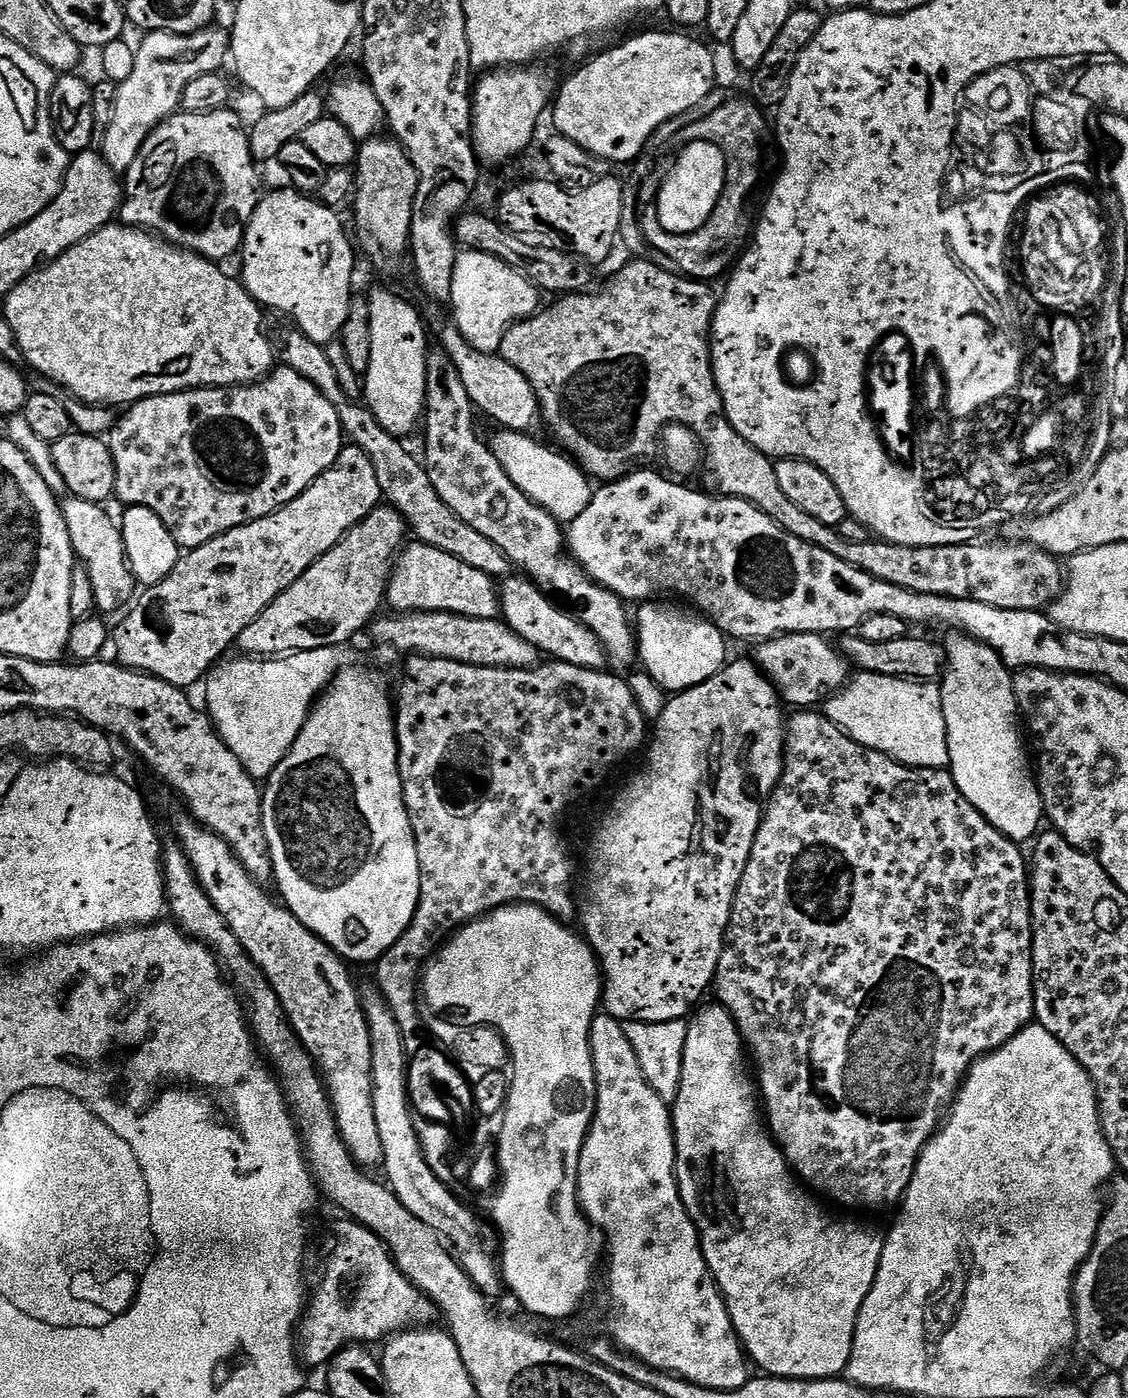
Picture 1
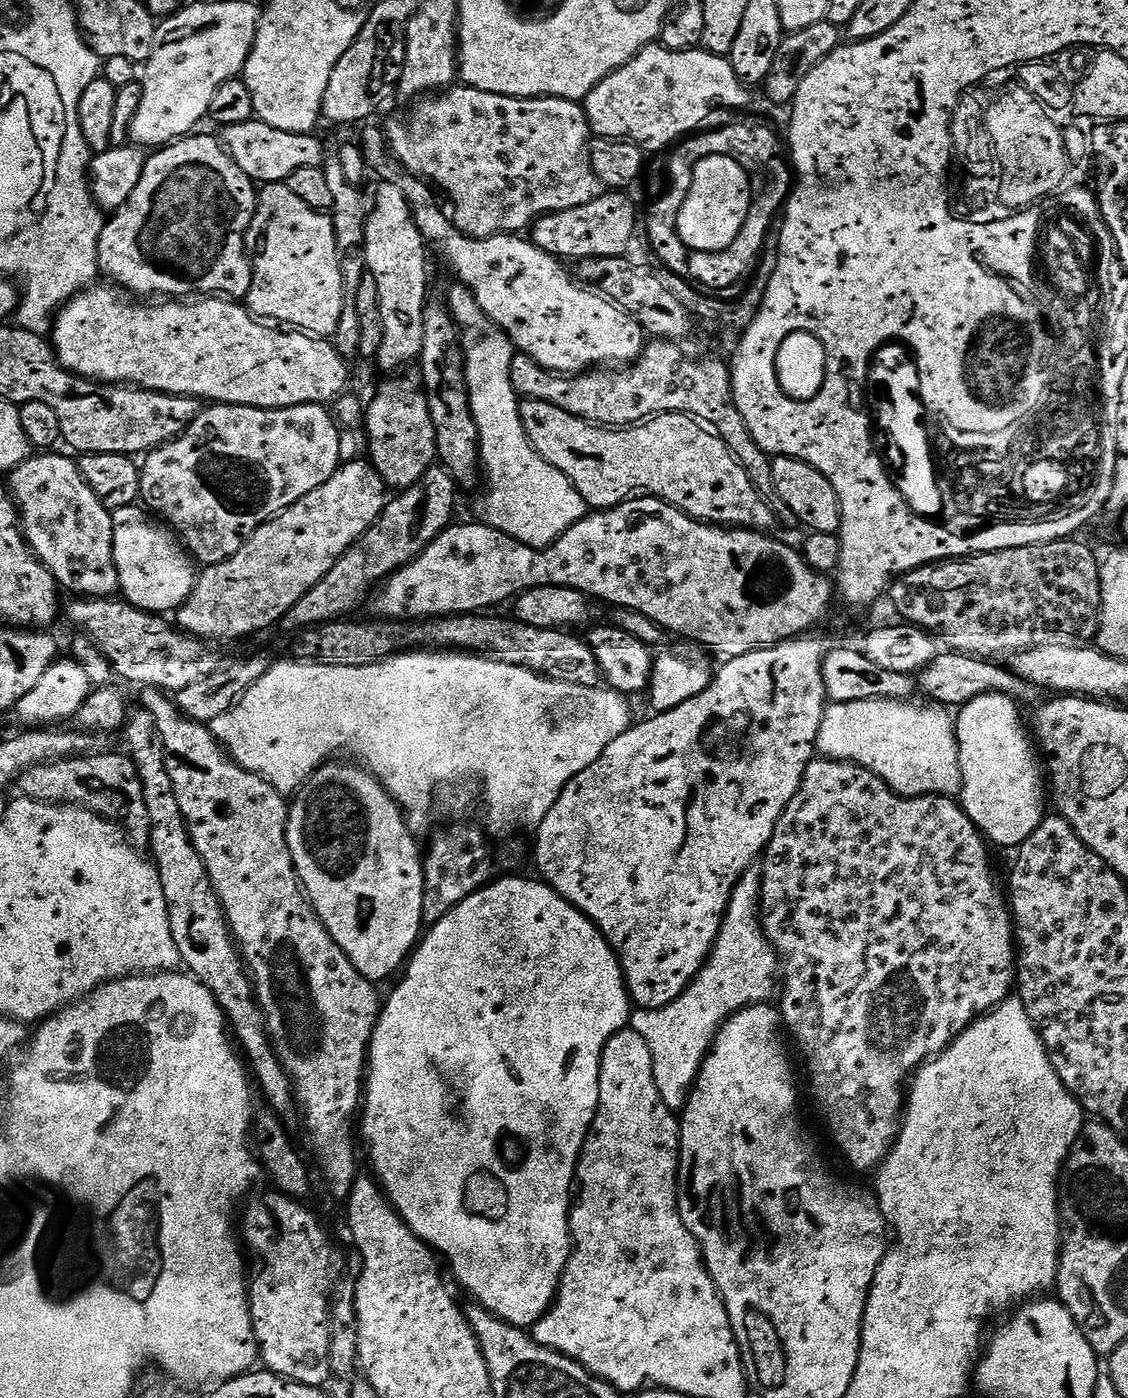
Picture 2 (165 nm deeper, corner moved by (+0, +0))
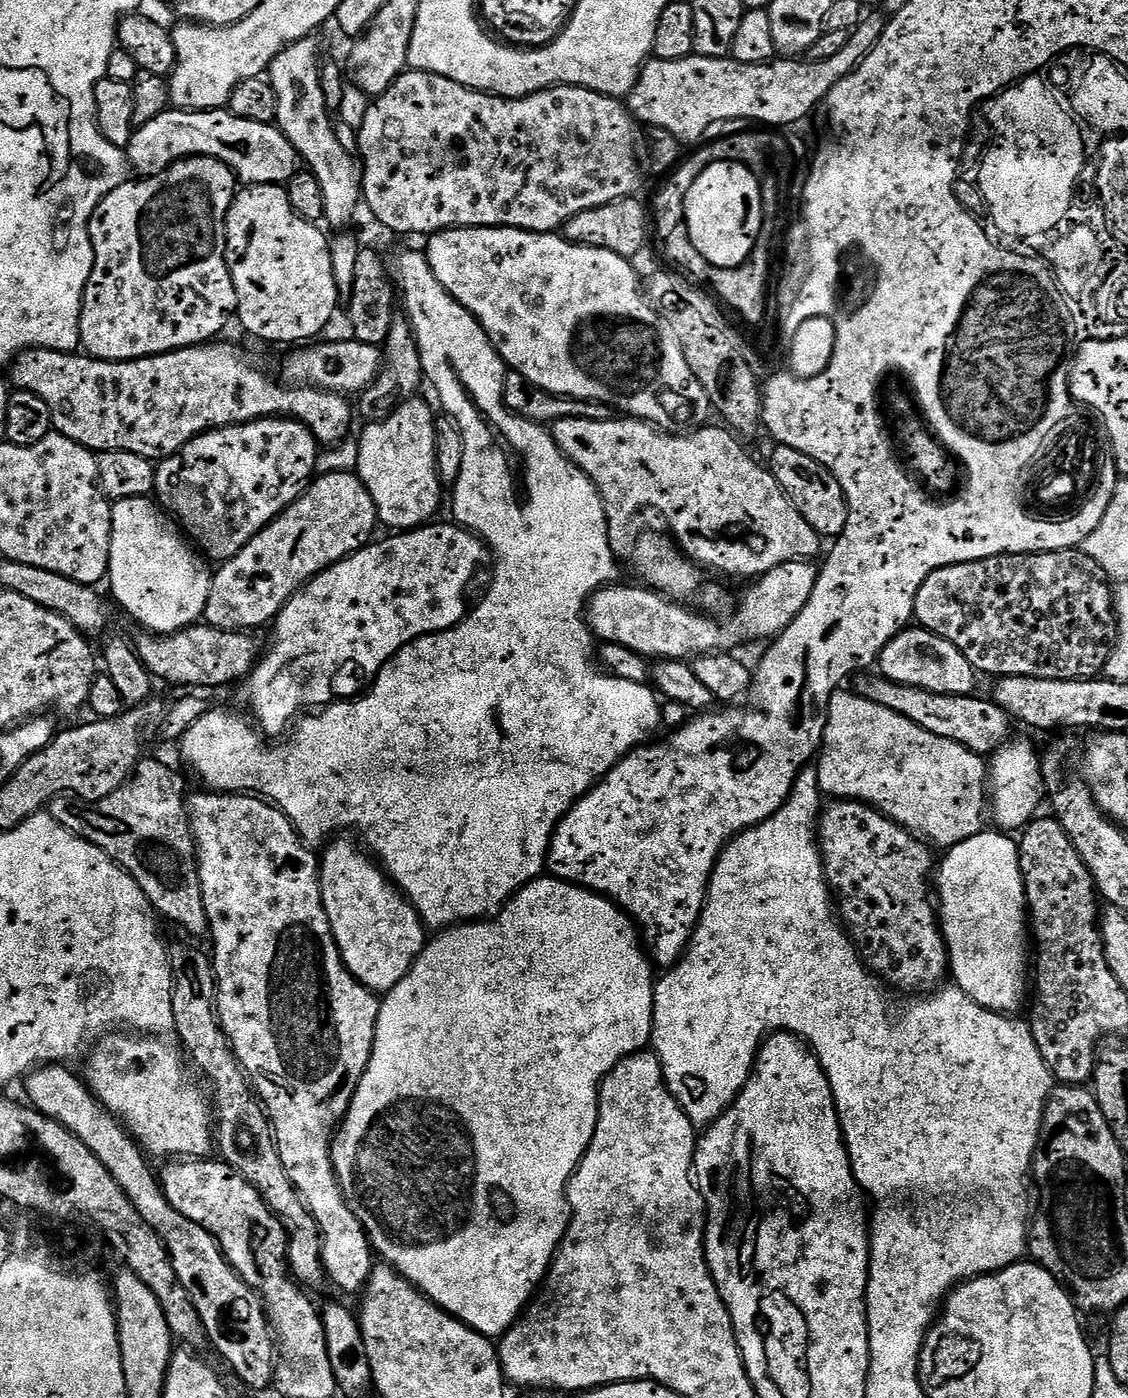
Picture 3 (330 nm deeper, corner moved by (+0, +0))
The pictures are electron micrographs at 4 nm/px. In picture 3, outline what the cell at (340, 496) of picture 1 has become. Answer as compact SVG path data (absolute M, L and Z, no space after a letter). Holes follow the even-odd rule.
M355 471L317 475L305 488L304 495L298 497L285 512L262 529L237 556L223 561L215 569L203 619L211 627L221 628L227 632L256 630L252 628L260 628L263 624L271 625L292 595L331 564L337 564L353 552L359 552L373 539L372 531L375 528L378 528L378 517L374 498L370 498L370 490L366 490Z

